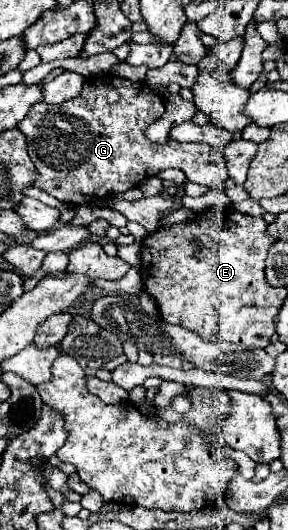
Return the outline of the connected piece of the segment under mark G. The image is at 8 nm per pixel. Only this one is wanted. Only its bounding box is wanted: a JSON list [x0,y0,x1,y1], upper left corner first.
[19,74,227,206]

